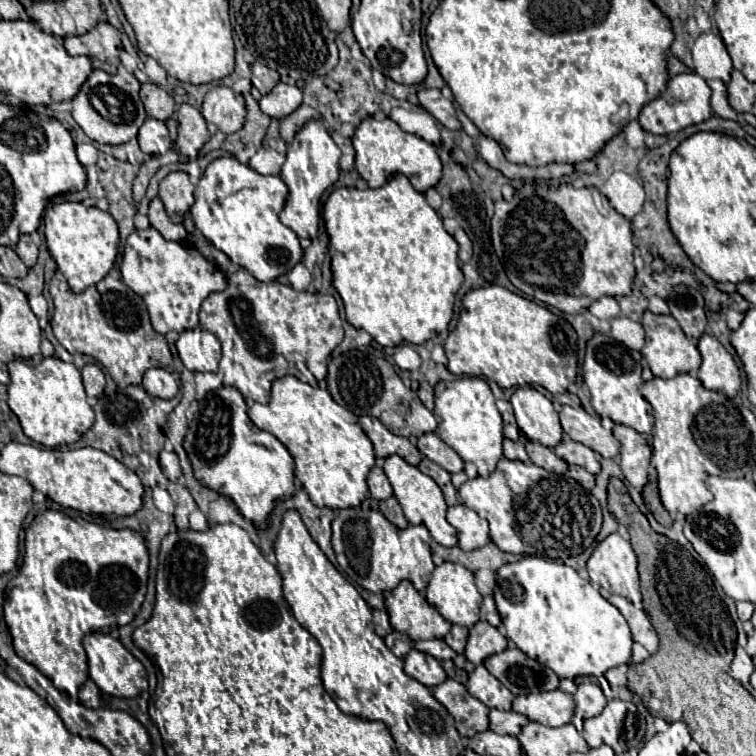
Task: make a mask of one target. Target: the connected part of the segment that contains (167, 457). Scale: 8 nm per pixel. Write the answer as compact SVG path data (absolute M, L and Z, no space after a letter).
M162 451L162 453L160 453L160 465L162 465L164 475L166 475L170 481L178 481L178 479L182 477L182 471L180 471L180 463L178 463L176 453Z

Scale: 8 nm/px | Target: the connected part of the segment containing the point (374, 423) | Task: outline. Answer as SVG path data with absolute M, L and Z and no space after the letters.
M360 417L360 425L368 439L374 445L374 455L378 459L386 459L390 455L400 455L410 465L418 465L422 461L422 453L412 445L406 437L390 433L376 417Z

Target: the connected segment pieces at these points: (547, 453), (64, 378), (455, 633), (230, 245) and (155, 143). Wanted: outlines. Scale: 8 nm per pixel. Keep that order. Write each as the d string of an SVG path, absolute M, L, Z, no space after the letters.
M528 441L526 451L528 451L532 463L546 469L546 471L552 471L552 473L558 473L558 475L568 471L568 463L564 463L564 459L556 457L552 449L548 449L548 447L544 447L544 445L536 443L536 441Z
M46 357L34 367L10 361L8 371L8 405L32 441L50 449L72 445L94 425L94 409L88 405L80 371L72 363L64 363L58 357Z
M452 625L450 633L444 637L444 641L456 651L456 653L464 653L466 641L468 641L468 629L462 625Z
M218 157L206 167L194 195L196 203L190 207L190 215L196 229L258 281L274 281L302 259L298 235L278 219L288 199L288 187L280 177L264 177L238 159Z
M148 117L140 127L138 143L140 143L140 149L148 155L164 155L172 147L172 139L168 135L164 121L158 121L152 117Z

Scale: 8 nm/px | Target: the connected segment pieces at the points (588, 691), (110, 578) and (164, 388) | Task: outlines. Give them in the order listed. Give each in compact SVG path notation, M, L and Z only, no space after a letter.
M586 683L586 685L578 685L578 691L574 693L574 703L576 703L573 716L575 717L575 726L584 738L583 721L594 719L594 715L602 713L602 709L606 707L608 701L598 685Z
M46 509L34 517L26 528L24 539L24 563L18 575L12 579L5 592L3 620L6 623L16 655L34 665L54 687L78 697L80 687L88 679L86 651L82 637L90 631L108 631L126 625L134 619L148 581L148 549L144 539L132 529L108 529L96 523L78 523L72 517Z
M148 369L144 373L142 387L150 397L160 397L160 399L172 399L180 389L178 381L166 369Z

